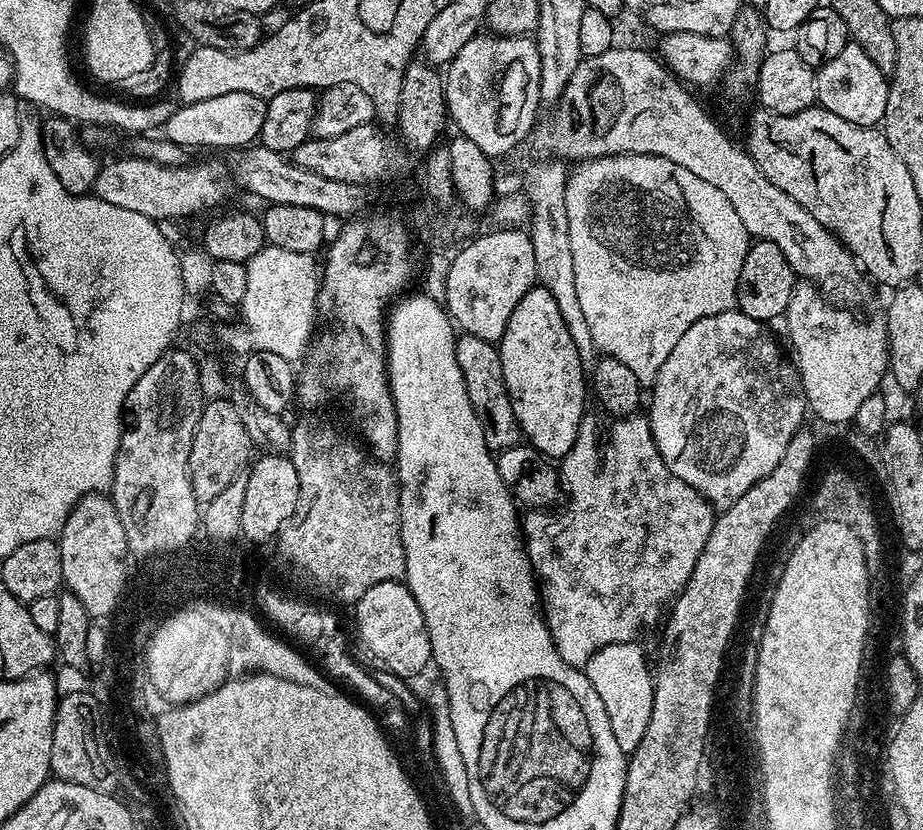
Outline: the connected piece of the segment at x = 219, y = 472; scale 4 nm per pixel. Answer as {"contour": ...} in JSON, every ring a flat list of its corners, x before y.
{"contour":[[209,399,202,410,202,418,198,418,194,430,194,442,190,446,188,473,197,501,213,500,237,474,245,471,253,455,252,451,254,445,250,434,246,434,246,426,238,410,234,410,231,399]]}

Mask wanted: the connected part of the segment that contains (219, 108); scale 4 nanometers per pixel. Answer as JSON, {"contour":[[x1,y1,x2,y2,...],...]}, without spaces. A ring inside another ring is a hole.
{"contour":[[231,92,230,94,218,94,218,98,206,98,202,102,184,104,173,111,166,125,167,139,173,140,185,150,191,148,224,148,223,150,235,150,251,145,257,139,262,130,262,122,266,119,267,99,263,96,246,94,245,92]]}

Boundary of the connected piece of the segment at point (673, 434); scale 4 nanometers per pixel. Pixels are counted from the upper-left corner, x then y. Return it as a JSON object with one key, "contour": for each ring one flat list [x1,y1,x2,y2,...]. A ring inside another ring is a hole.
{"contour":[[739,310,698,318,678,338,674,350,670,350,670,358,662,362,650,385,652,401,646,415,662,462,666,462,674,478,682,478,686,486,698,490,716,510,738,502,750,486,778,466,782,454,786,454,786,446,790,446,790,438,801,431,804,412,806,416,800,373,786,352,784,357,779,342,768,328,771,327,765,321,750,318]]}

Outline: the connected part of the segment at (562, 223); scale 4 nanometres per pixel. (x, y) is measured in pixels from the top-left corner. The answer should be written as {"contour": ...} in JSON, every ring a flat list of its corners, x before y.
{"contour":[[558,159,542,160,532,165,522,178,521,191,528,199,528,233,534,247,534,266,537,283,550,291,561,311,570,338,577,347,579,362,586,372,590,372,598,359,598,353,587,325,586,314,579,305,578,290,574,283,574,258,570,249,569,216,566,214,565,186,567,165]]}

